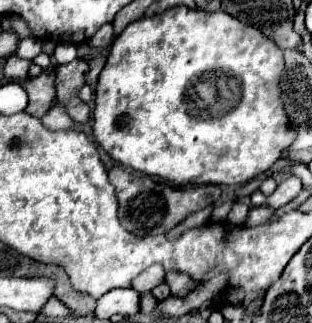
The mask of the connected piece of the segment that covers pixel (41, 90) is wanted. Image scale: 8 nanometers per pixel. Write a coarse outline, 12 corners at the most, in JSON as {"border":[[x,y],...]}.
{"border":[[54,74],[22,80],[26,112],[42,118],[56,98]]}

